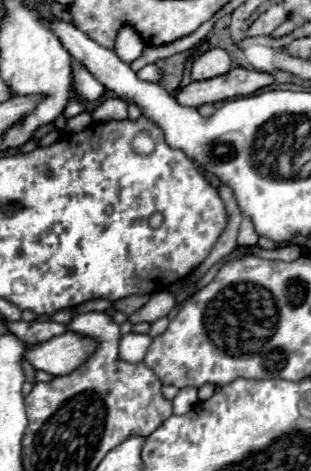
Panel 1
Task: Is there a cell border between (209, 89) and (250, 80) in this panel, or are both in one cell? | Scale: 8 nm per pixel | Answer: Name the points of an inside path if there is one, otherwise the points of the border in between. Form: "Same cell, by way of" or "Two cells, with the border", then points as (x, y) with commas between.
Same cell, by way of (250, 83)

